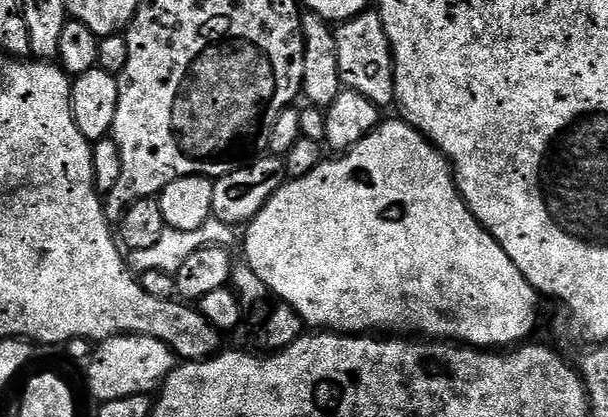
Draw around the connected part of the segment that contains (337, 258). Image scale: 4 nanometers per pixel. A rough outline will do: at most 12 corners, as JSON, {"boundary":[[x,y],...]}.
{"boundary":[[404,120],[244,261],[306,327],[524,343],[542,295]]}

